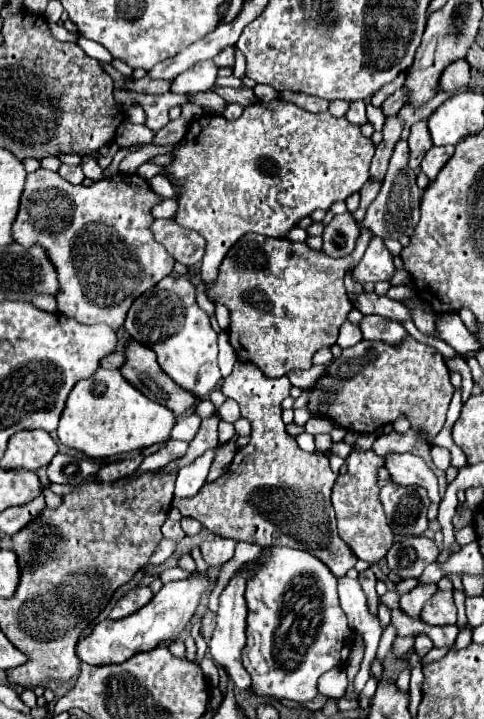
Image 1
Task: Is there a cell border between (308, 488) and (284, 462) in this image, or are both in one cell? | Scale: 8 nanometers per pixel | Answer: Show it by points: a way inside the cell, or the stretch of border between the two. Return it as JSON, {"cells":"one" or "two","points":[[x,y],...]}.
{"cells":"one","points":[[292,477]]}

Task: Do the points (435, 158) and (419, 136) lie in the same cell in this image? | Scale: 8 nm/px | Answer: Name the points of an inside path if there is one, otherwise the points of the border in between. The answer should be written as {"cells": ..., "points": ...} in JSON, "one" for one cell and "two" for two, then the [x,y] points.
{"cells":"two","points":[[419,170],[421,162],[425,157],[425,154],[431,148],[433,148],[434,145]]}

